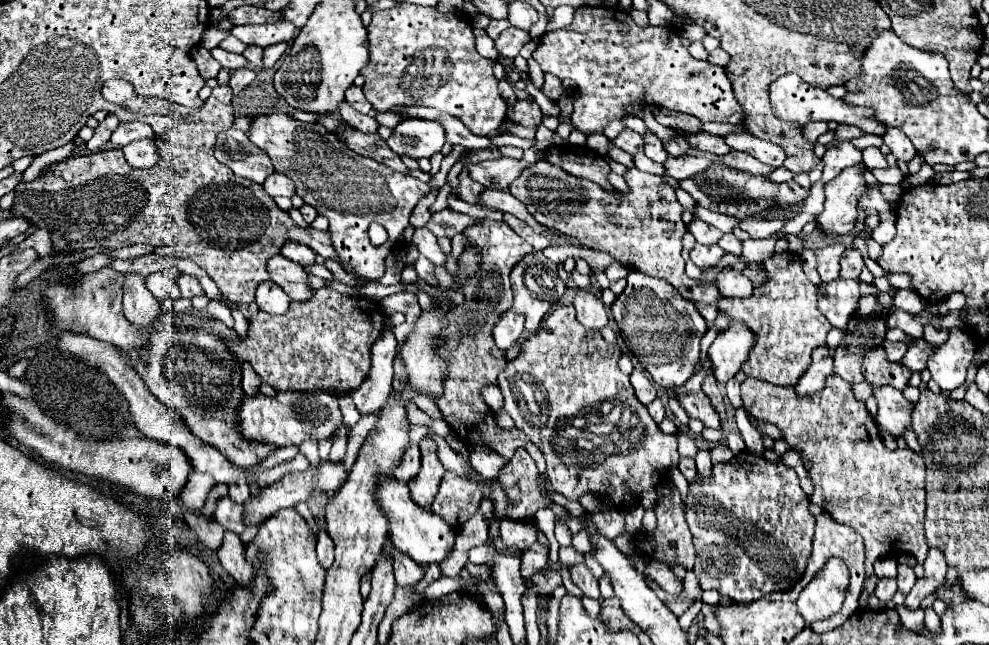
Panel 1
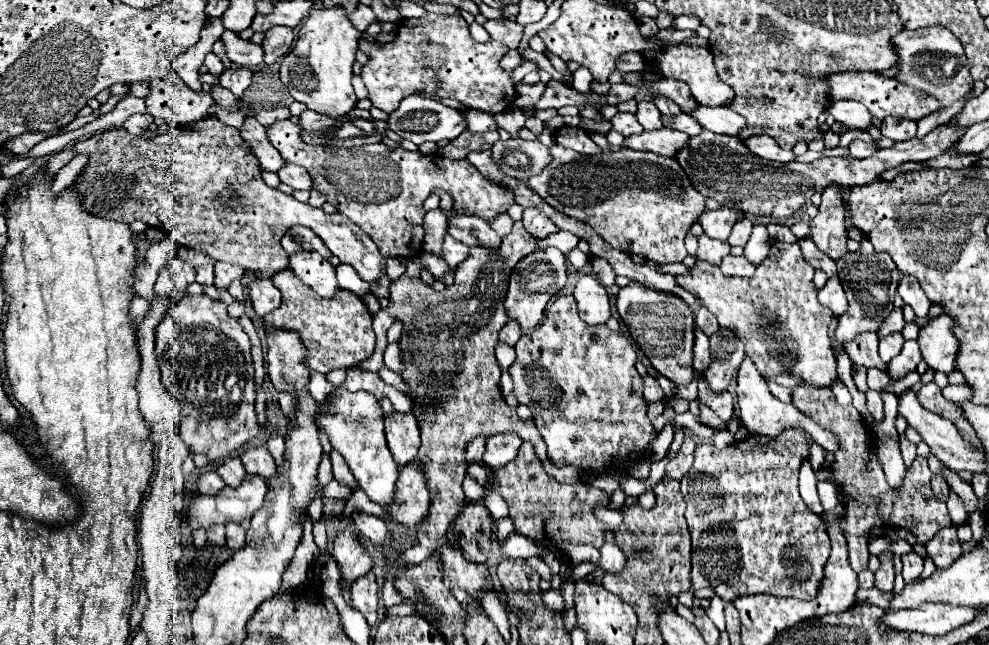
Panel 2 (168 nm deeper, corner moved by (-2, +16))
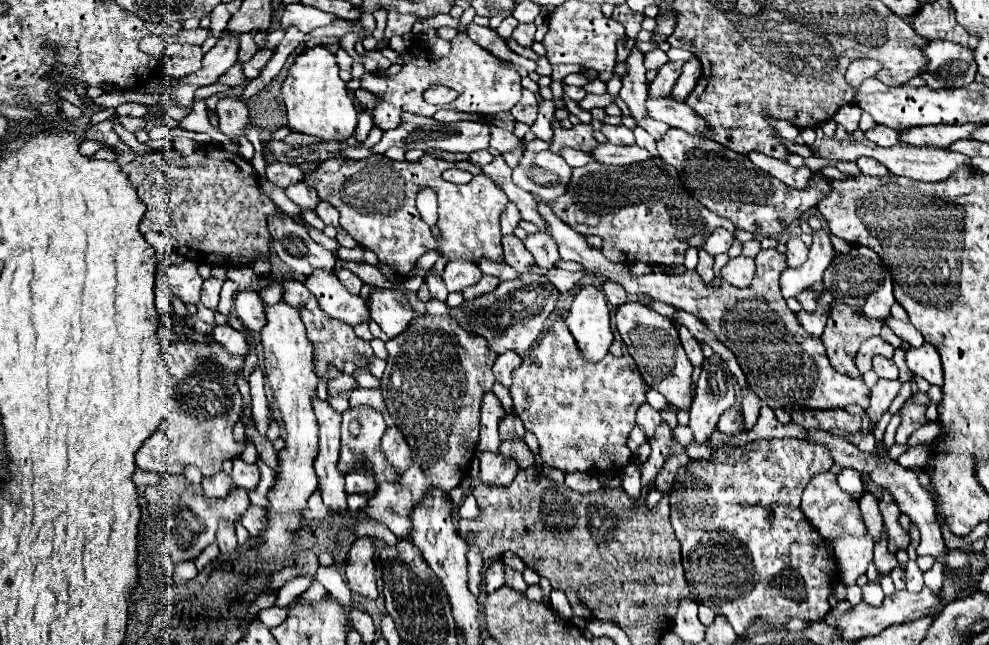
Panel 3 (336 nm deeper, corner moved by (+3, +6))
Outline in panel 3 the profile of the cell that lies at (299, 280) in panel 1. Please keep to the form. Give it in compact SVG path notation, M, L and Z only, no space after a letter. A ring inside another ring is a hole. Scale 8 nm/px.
M314 270L304 286L316 296L320 308L328 312L328 316L338 318L348 324L358 324L364 320L370 320L368 306L360 296L350 294L340 280L336 278L334 272L324 272L324 270Z

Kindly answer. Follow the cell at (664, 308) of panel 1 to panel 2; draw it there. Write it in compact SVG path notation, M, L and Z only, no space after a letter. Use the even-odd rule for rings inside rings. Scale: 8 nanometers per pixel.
M631 282L629 286L621 288L617 294L617 312L631 332L633 340L639 344L643 354L649 358L651 366L669 378L675 384L687 386L693 378L693 314L689 306L673 296L673 294L663 294L655 292L651 288L645 288L639 282Z

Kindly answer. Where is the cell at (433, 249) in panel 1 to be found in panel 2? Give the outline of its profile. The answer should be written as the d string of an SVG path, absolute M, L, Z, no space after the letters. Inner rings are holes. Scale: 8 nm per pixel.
M447 234L445 242L443 242L443 258L449 264L449 268L455 270L467 256L469 256L469 248L465 244L461 244L459 240L455 240L453 236Z

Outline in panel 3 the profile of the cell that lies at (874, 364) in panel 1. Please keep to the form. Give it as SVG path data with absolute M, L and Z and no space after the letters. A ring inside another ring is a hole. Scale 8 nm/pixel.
M836 300L820 338L826 346L830 364L838 372L858 378L860 372L856 370L856 364L854 364L858 348L870 336L880 334L882 322L868 322L854 313L856 311L850 306Z

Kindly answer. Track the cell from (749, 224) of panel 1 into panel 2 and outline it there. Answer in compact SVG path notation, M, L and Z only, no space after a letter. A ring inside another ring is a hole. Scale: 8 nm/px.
M719 208L719 210L707 210L703 216L701 216L701 226L705 230L705 234L709 238L717 238L717 240L723 240L727 242L729 234L731 234L731 228L737 220L737 210L731 210L731 208Z

